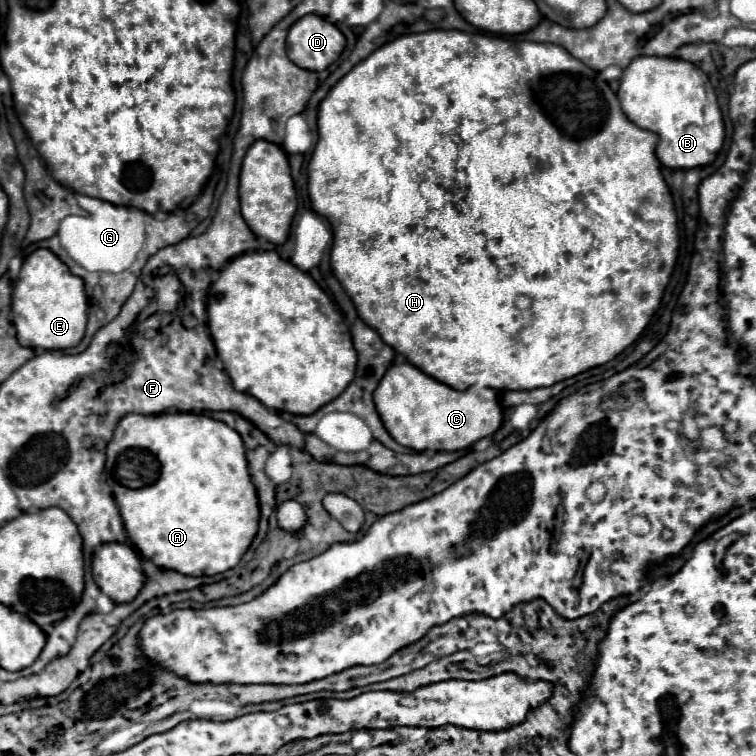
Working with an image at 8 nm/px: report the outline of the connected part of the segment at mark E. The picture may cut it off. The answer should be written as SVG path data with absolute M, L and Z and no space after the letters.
M49 249L33 251L19 273L13 289L11 323L17 329L21 345L31 349L67 349L83 339L89 301L81 277L75 277L67 265Z

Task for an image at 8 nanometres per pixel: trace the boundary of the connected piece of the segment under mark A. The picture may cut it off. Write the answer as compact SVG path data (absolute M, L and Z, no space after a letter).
M161 413L161 415L125 415L117 429L113 439L107 445L107 463L105 463L105 481L109 489L113 491L113 497L119 505L125 531L129 539L135 543L135 547L141 551L145 559L151 559L161 569L173 569L177 573L201 577L201 575L217 575L227 569L233 569L245 551L249 549L258 531L259 523L259 499L255 485L251 483L247 465L245 465L245 445L241 445L241 437L237 437L237 431L227 427L223 421L215 421L207 415L195 415L195 413Z

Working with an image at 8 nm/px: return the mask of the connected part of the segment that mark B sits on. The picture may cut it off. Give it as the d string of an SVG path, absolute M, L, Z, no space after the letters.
M635 57L623 71L617 91L623 113L641 129L653 131L659 141L655 155L669 169L693 169L715 161L725 125L709 77L689 61L675 57Z

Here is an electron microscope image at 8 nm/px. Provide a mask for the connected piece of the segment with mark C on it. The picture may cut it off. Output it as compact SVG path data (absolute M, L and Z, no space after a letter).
M401 363L401 365L391 365L389 373L385 373L385 377L381 379L381 385L375 389L373 393L375 397L375 405L377 411L381 413L381 419L385 423L385 427L389 429L391 437L415 451L459 451L465 449L469 445L473 445L475 441L493 435L501 423L503 423L503 407L499 403L499 395L495 389L491 387L477 387L471 385L465 391L457 391L429 375L425 375L421 369L417 369L411 363Z

